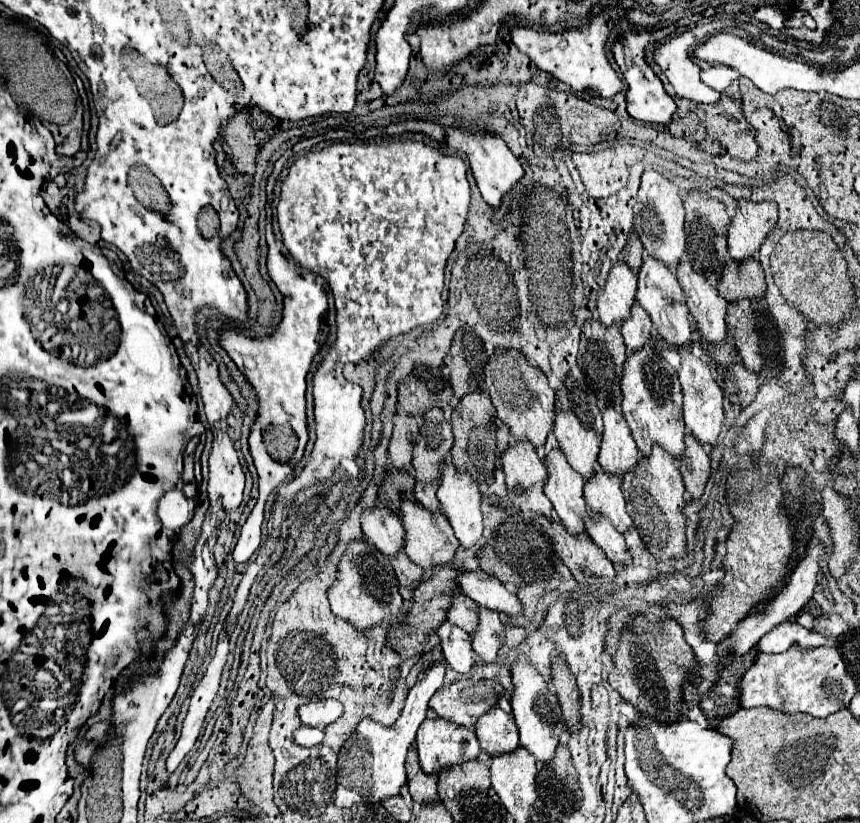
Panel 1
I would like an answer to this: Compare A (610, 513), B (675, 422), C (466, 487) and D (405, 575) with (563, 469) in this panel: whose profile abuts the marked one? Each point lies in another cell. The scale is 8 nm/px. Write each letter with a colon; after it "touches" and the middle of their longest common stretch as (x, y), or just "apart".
A: touches (584, 498)
B: apart
C: apart
D: apart

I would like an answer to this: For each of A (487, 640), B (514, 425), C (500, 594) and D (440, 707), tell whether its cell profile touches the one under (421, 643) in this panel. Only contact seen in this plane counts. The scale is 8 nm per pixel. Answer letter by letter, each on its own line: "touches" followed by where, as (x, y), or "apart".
A: apart
B: apart
C: touches (458, 582)
D: apart

